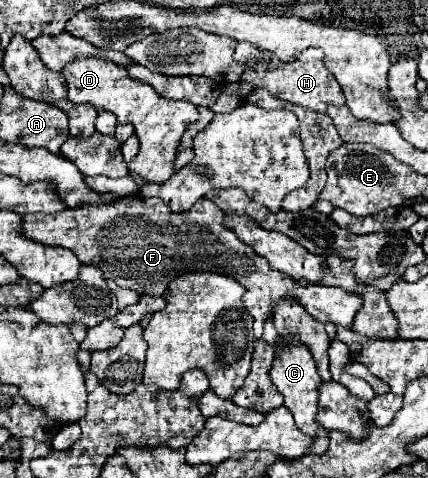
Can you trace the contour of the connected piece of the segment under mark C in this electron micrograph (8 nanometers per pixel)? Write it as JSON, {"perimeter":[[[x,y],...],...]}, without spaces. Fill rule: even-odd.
{"perimeter":[[[284,333],[276,345],[276,359],[270,369],[270,379],[276,385],[276,389],[284,395],[284,405],[294,415],[294,421],[298,429],[310,437],[314,437],[314,443],[310,447],[310,453],[324,453],[328,449],[328,431],[320,427],[314,417],[318,411],[318,387],[322,383],[316,363],[312,359],[312,353],[306,345],[302,345],[300,337],[296,333]]]}

